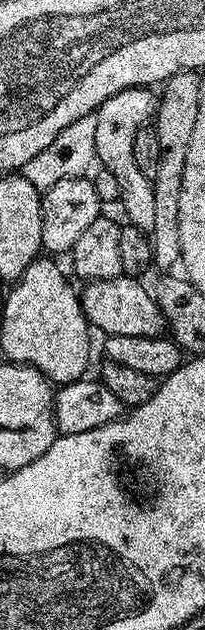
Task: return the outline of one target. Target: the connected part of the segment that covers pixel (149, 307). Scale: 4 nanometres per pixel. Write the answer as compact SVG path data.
M124 274L110 280L90 280L80 289L81 308L90 325L105 336L131 334L132 336L160 336L167 325L157 305L157 297L141 285L140 279Z

